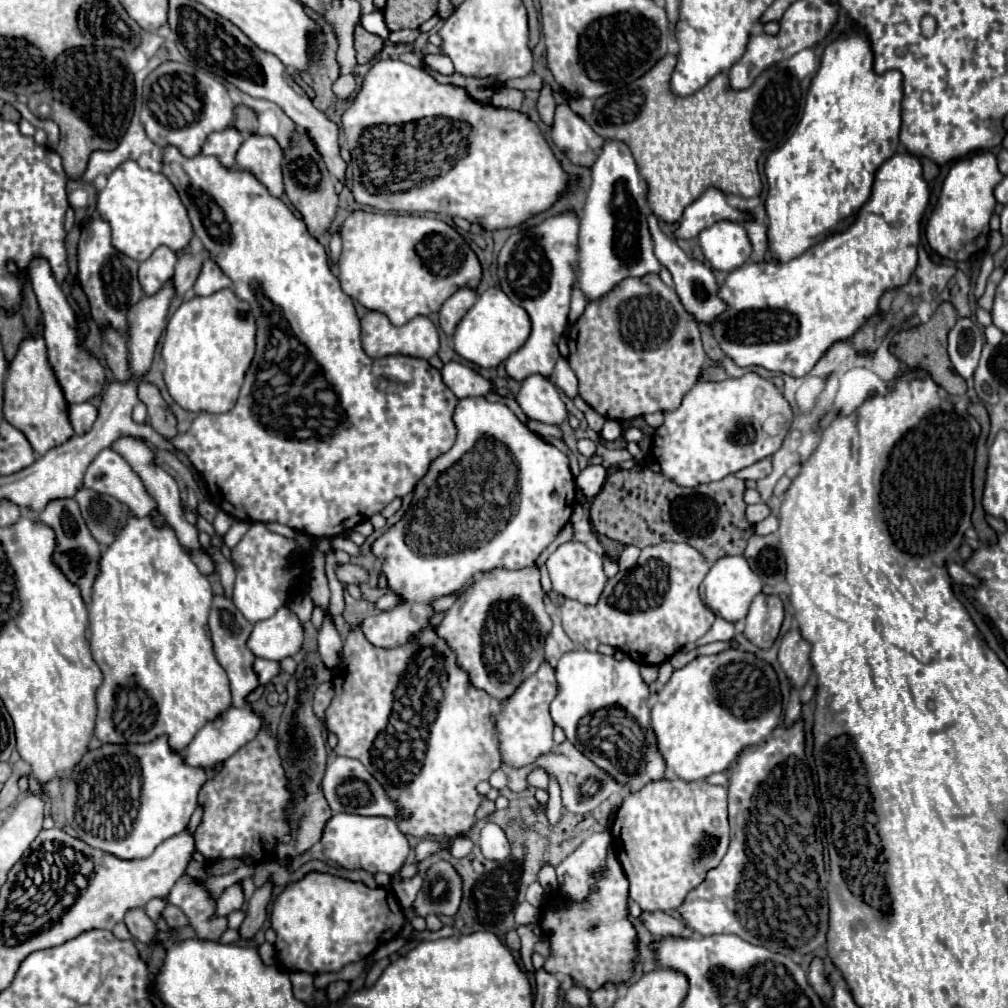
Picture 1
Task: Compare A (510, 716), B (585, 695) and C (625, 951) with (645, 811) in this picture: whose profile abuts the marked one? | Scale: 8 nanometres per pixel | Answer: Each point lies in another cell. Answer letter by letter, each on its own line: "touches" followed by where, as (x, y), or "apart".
A: apart
B: touches (647, 782)
C: touches (622, 868)

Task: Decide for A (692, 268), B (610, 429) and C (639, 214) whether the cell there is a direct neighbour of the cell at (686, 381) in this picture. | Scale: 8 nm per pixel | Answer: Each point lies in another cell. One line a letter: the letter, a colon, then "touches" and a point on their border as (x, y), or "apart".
A: touches (683, 305)
B: touches (613, 419)
C: touches (621, 283)

